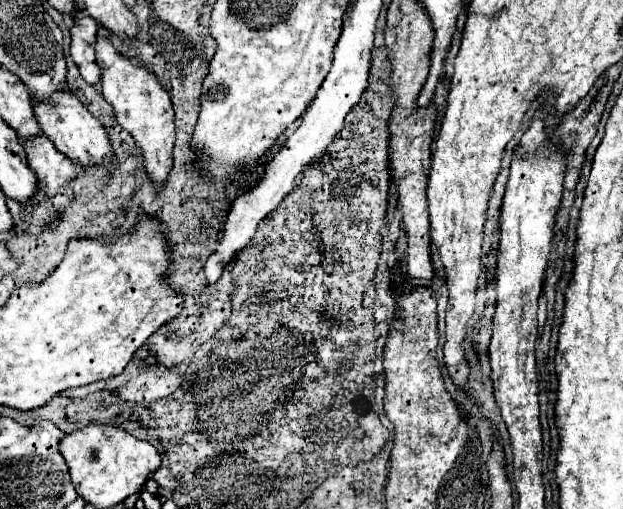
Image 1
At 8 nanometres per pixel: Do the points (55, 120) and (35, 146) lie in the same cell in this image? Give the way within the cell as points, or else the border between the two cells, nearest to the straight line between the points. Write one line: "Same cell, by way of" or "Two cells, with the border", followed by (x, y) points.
Two cells, with the border (41, 132), (44, 132), (44, 135), (53, 141), (53, 144), (60, 153), (69, 157), (78, 165)

